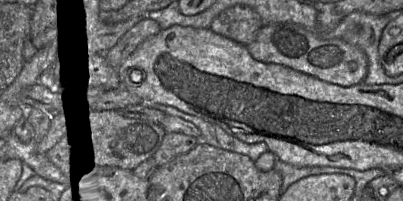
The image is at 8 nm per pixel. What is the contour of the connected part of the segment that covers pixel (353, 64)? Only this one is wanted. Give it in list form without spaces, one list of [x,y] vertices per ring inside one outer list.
[[[293,23],[262,26],[255,40],[246,48],[257,61],[282,65],[343,87],[362,83],[368,71],[367,56],[360,48],[338,38],[321,39],[306,28]]]

